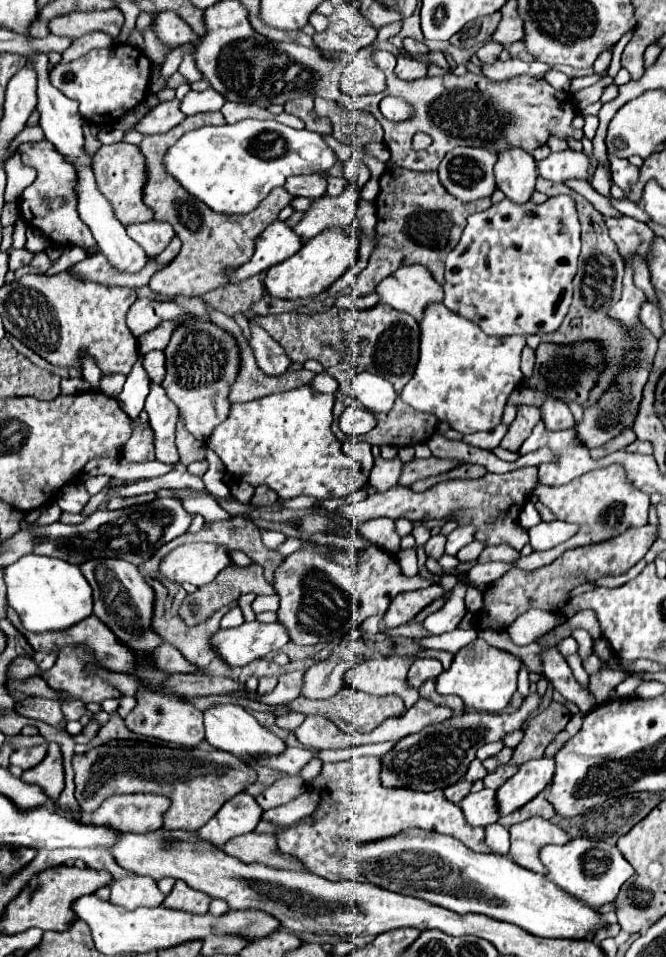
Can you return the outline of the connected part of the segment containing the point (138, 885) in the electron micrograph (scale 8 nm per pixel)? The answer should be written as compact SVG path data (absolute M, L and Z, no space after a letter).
M129 874L121 880L111 882L111 902L127 910L135 910L139 906L159 906L163 898L165 894L149 876Z

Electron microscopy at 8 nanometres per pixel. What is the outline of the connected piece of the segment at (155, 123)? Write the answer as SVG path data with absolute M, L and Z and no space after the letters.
M173 98L169 102L161 102L153 110L149 110L131 130L141 134L163 134L183 122L185 114L179 110L179 100Z

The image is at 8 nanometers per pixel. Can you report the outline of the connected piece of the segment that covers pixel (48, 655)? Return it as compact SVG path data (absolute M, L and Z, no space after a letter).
M35 652L33 658L35 658L35 662L39 664L41 670L47 670L47 668L51 668L55 664L57 652Z

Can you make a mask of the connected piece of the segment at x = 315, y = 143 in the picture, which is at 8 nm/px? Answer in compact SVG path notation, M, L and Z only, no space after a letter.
M241 120L237 124L203 126L183 134L167 152L167 172L211 210L245 214L289 176L327 172L337 162L325 140L309 130L295 130L275 120Z

